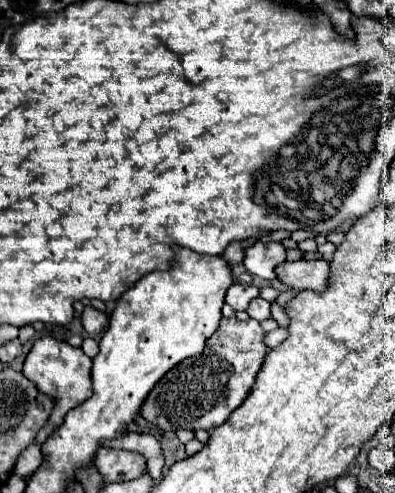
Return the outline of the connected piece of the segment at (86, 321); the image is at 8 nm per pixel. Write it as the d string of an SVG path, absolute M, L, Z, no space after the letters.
M88 305L82 313L82 325L90 337L100 337L104 329L108 327L108 313L98 311L92 305Z

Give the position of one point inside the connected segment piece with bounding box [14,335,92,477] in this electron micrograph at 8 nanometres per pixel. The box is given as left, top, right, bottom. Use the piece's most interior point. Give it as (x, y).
(62, 371)

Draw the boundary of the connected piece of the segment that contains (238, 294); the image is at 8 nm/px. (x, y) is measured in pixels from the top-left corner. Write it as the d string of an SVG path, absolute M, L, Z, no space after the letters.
M234 283L230 285L228 293L226 293L226 303L234 309L234 311L246 311L248 303L258 297L258 287L256 285L242 285L242 283Z

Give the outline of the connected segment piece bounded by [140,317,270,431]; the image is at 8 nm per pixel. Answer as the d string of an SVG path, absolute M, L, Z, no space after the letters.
M222 319L218 331L208 339L202 355L184 359L156 383L146 403L142 405L140 415L163 431L208 431L222 425L228 415L246 399L254 377L270 351L264 343L264 335L266 331L256 319Z

